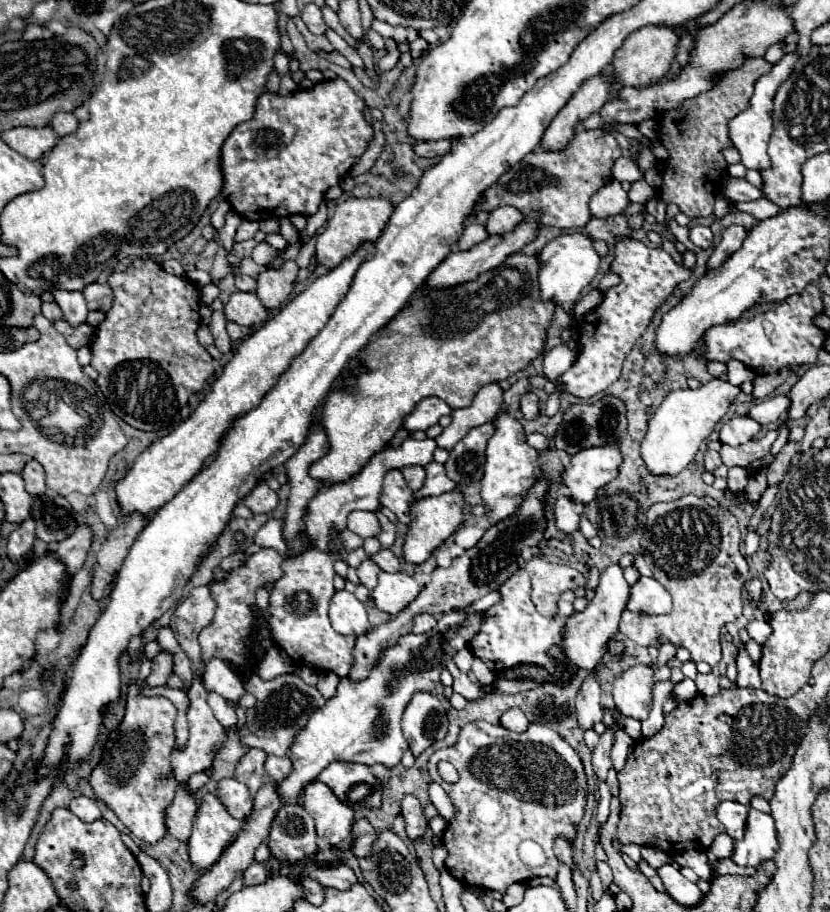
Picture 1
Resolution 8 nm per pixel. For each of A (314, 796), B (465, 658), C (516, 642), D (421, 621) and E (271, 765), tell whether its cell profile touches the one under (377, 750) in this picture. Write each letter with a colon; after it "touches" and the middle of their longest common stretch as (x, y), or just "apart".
A: touches (306, 784)
B: touches (458, 649)
C: touches (477, 630)
D: touches (429, 630)
E: touches (286, 773)

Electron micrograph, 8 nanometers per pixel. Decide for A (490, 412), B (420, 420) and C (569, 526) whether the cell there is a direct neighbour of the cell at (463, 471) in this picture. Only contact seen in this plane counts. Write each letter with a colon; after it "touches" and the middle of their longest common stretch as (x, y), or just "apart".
A: touches (468, 431)
B: apart
C: apart

